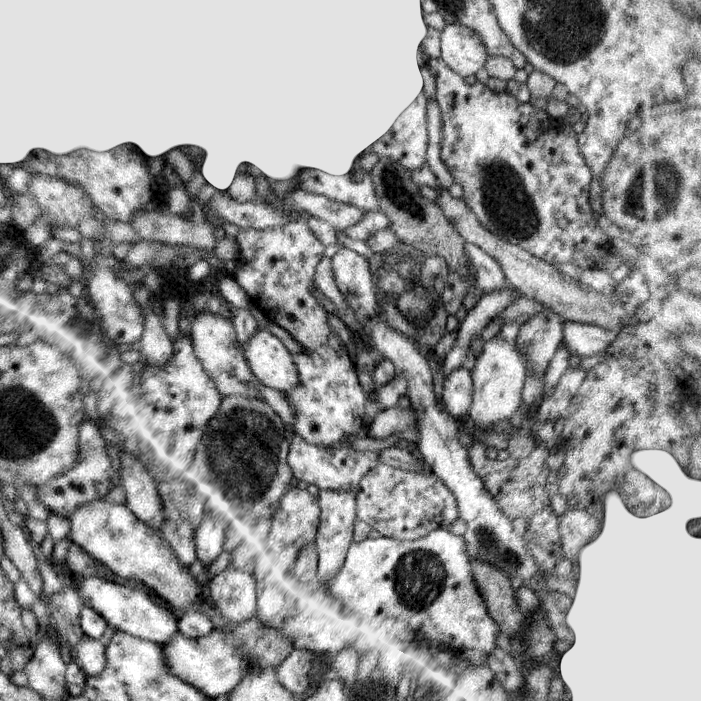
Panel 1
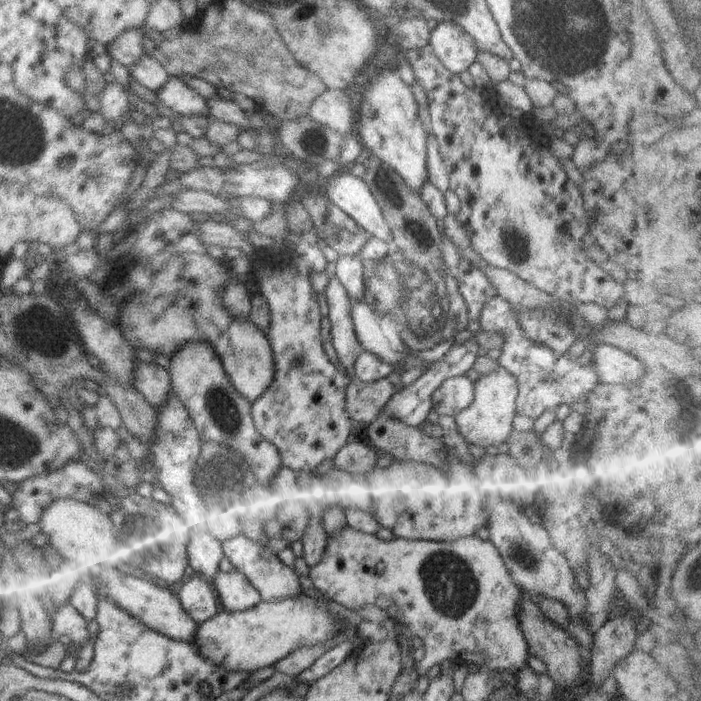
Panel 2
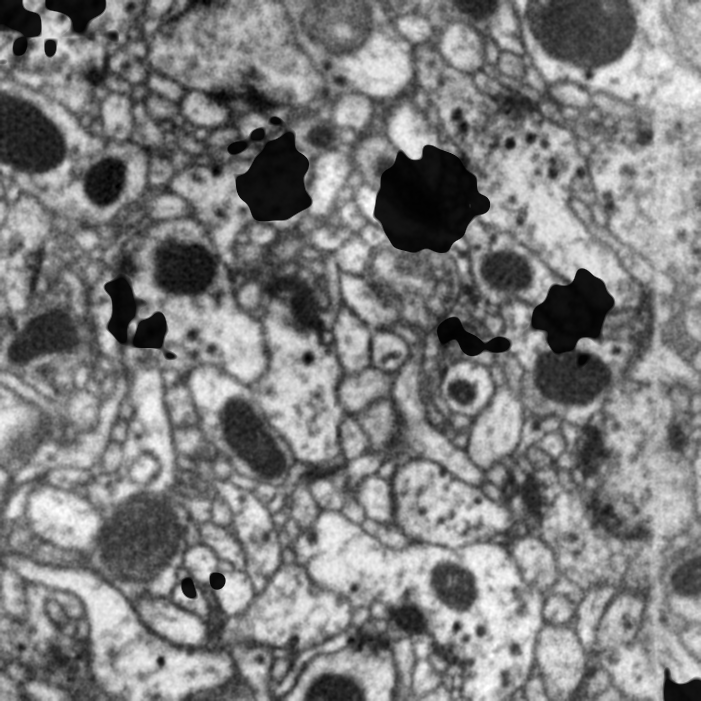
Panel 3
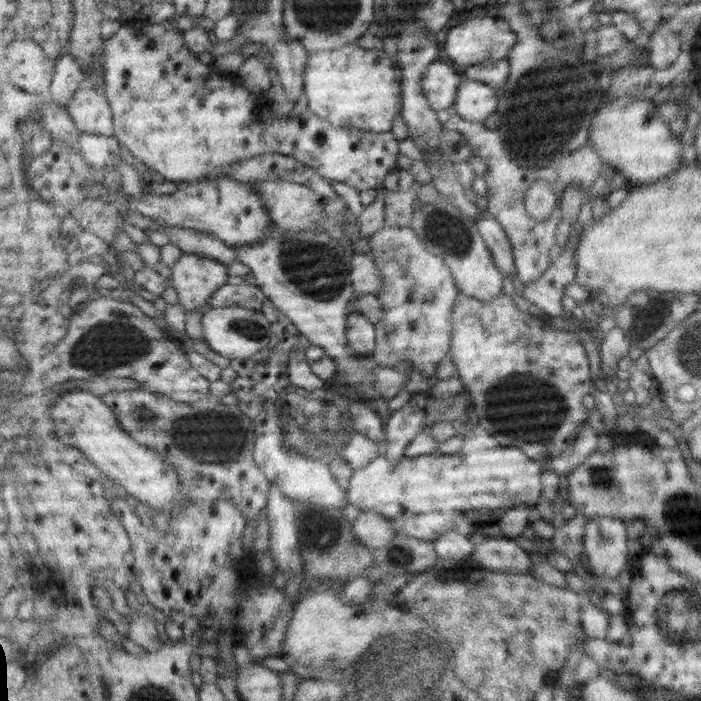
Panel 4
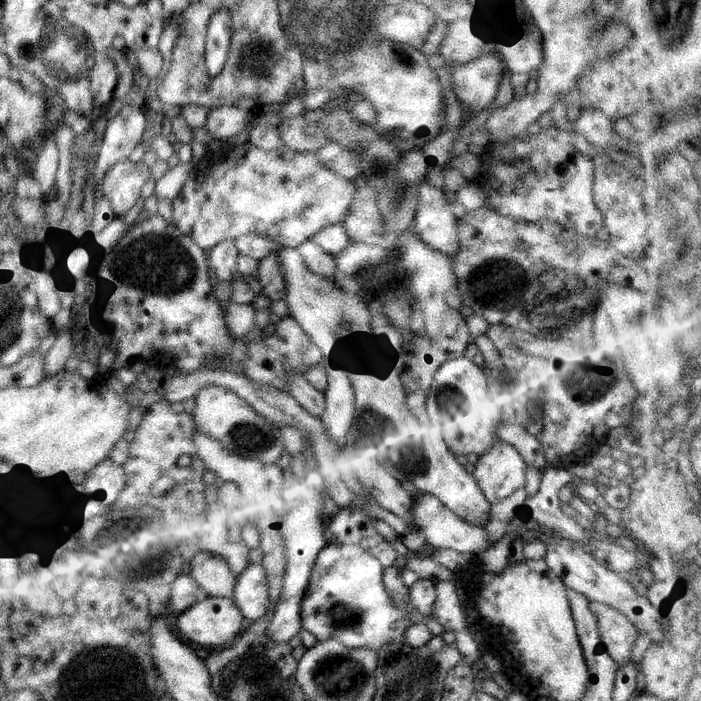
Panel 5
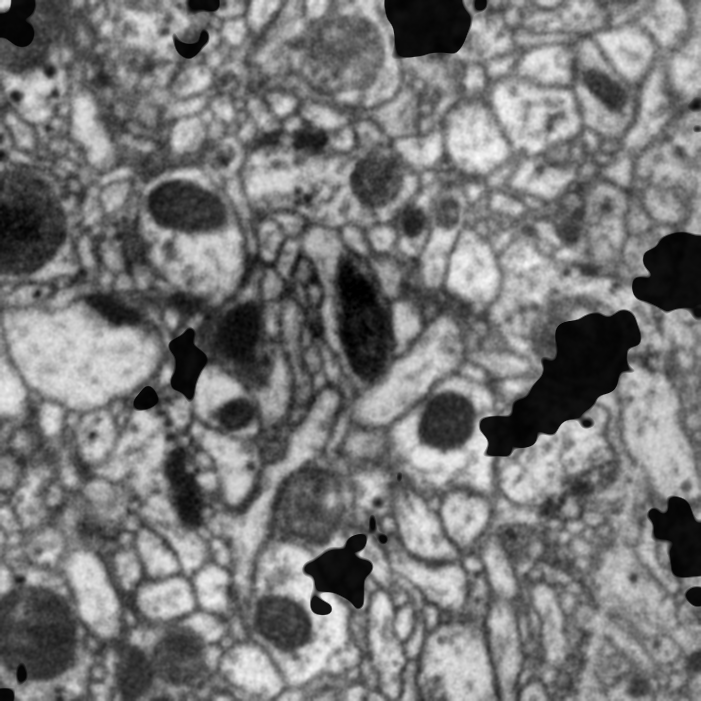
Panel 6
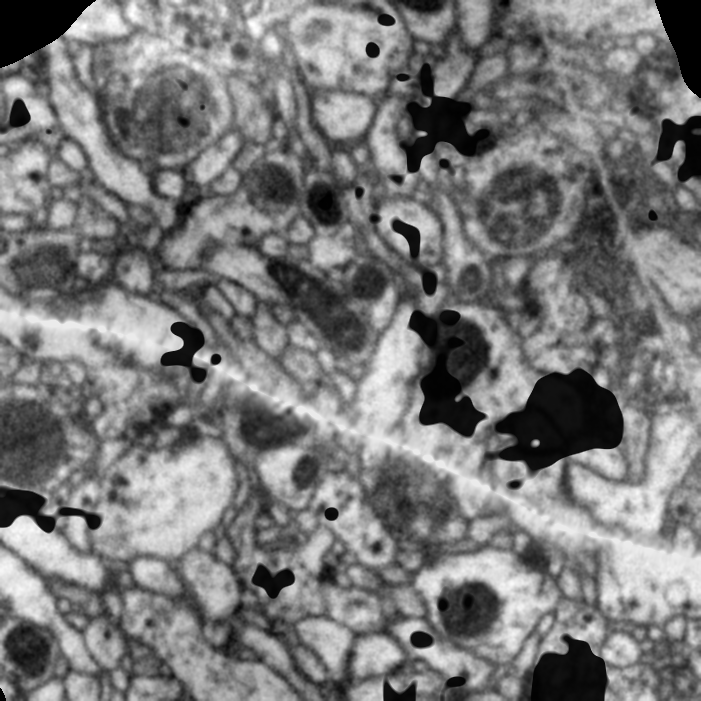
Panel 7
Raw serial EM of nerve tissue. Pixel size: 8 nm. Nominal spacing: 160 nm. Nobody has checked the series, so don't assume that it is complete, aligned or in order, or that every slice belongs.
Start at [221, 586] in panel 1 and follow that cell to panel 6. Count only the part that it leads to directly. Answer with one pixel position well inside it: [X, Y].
[212, 584]

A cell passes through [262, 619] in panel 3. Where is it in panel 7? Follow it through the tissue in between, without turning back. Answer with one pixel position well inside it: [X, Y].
[489, 601]

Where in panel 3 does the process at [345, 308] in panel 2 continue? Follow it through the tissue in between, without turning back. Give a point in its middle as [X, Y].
[351, 336]

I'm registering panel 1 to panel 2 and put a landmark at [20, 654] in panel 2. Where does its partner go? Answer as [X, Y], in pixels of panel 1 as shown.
[28, 669]

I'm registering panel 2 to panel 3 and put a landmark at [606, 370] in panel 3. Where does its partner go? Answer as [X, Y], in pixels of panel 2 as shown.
[605, 373]

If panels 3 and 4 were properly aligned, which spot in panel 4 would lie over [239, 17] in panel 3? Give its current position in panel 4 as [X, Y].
[505, 661]

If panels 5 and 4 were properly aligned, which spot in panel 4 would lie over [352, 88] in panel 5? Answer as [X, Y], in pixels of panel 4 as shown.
[364, 613]

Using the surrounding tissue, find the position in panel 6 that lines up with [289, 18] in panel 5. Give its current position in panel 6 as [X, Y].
[380, 18]

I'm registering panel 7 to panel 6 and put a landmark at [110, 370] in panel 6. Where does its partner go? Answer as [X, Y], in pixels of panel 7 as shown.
[173, 508]

